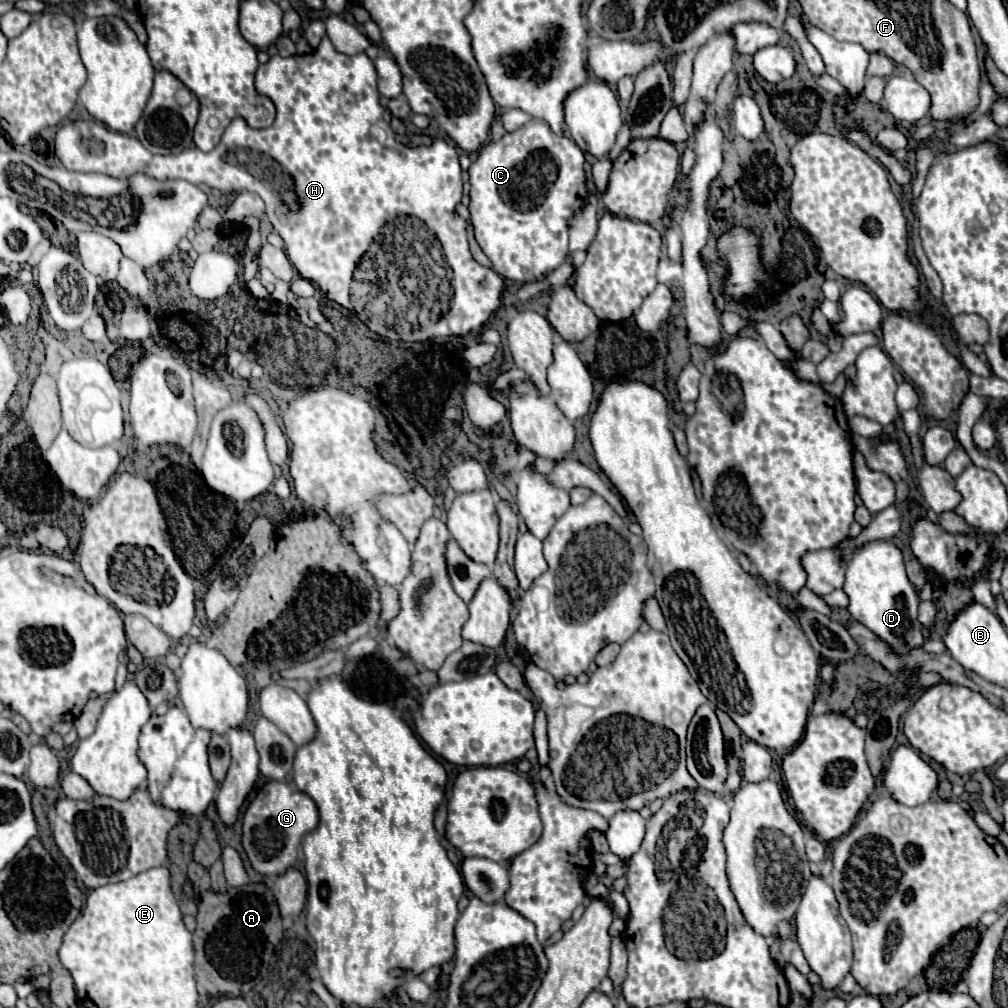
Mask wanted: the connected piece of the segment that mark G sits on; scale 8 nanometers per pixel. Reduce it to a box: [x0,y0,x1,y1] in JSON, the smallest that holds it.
[243,781,319,875]

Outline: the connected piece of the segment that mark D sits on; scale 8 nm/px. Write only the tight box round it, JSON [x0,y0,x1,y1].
[843,541,923,657]

